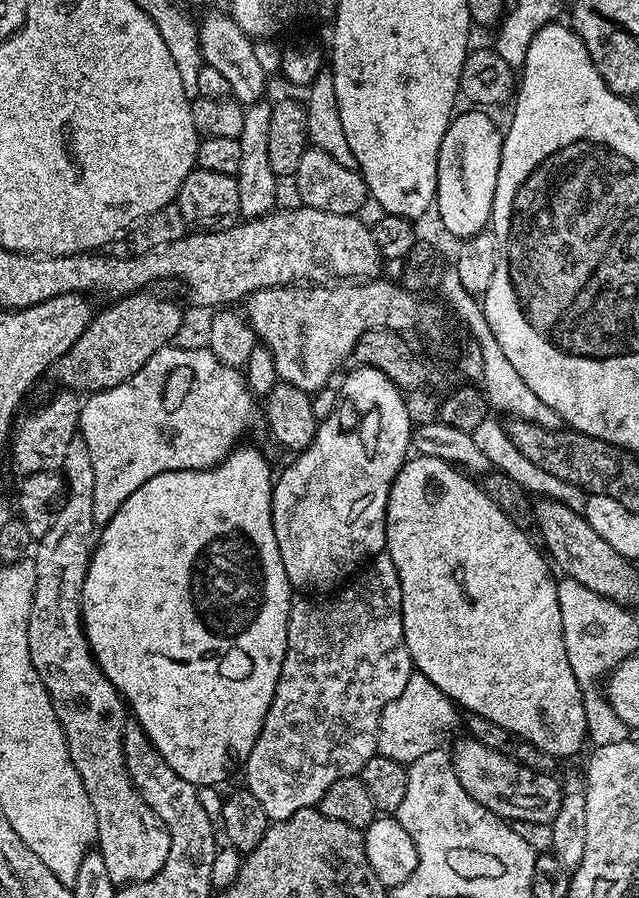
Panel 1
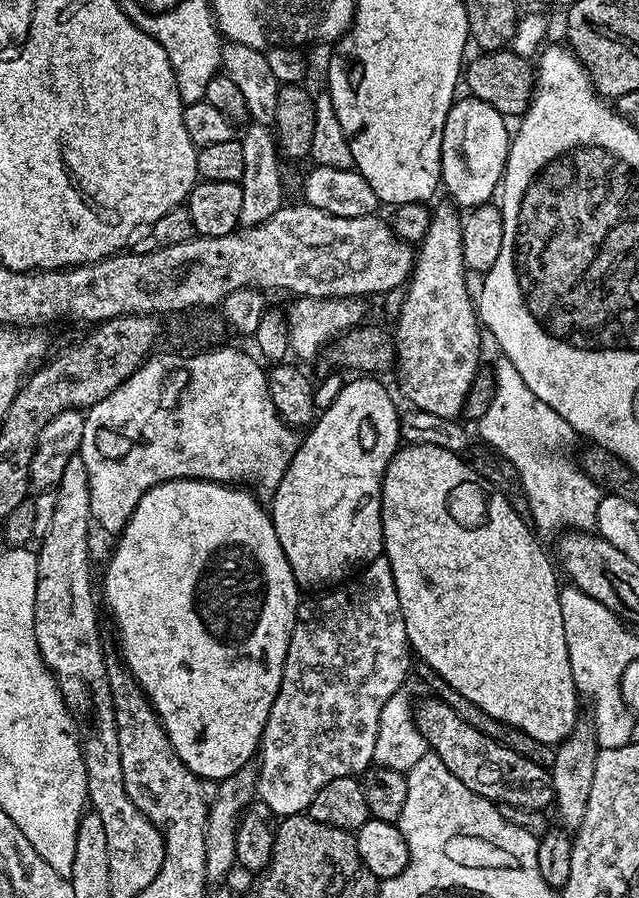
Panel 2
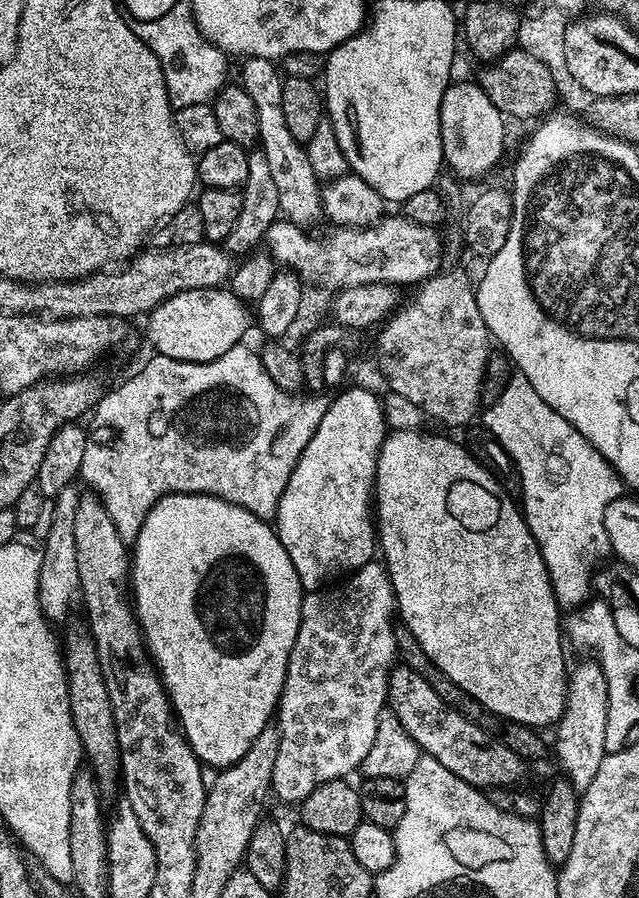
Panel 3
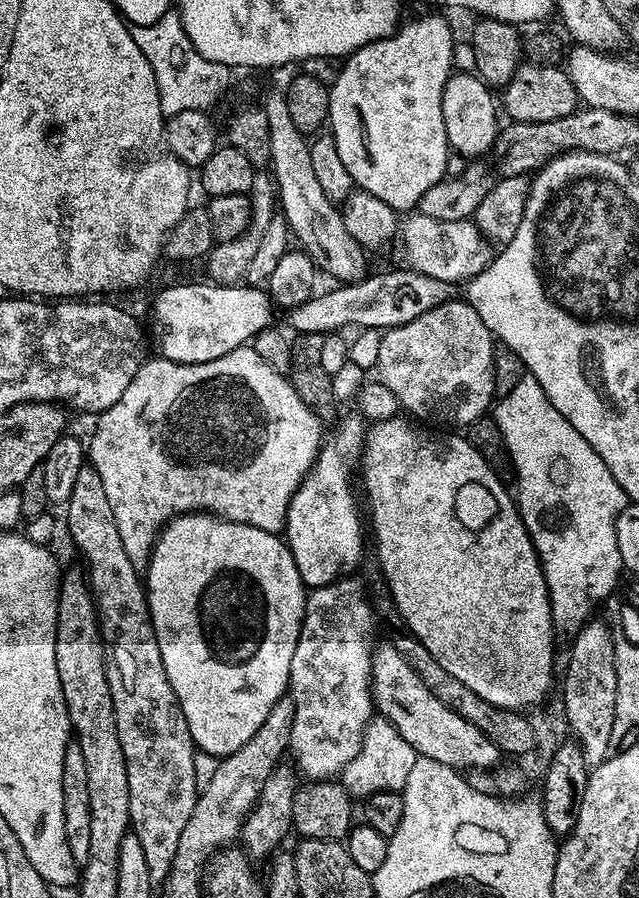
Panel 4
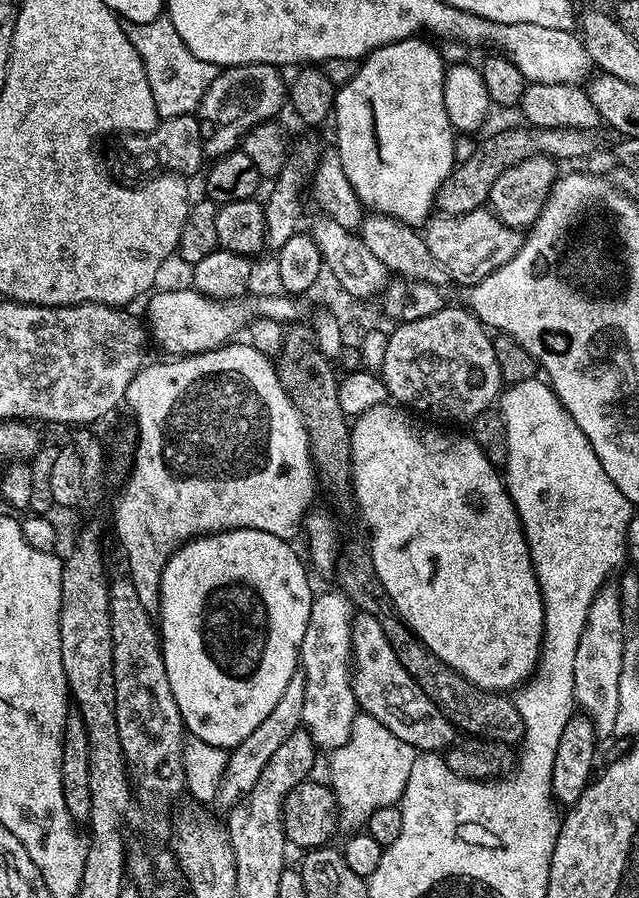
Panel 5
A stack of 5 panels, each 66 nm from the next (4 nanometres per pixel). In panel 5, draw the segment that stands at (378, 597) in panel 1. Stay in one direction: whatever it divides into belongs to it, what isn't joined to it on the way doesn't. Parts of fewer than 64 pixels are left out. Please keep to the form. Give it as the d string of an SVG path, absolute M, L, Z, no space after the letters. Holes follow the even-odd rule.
M339 590L324 592L313 599L310 622L302 634L299 671L304 673L306 702L302 705L302 728L310 733L317 749L331 750L350 738L358 714L352 689L352 618L354 609Z

